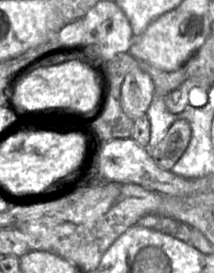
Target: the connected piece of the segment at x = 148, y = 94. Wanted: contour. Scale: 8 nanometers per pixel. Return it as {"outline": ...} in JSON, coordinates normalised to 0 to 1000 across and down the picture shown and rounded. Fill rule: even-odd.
{"outline":[[[631,245],[584,278],[565,319],[575,407],[617,440],[678,421],[724,348],[724,315],[701,275]]]}

